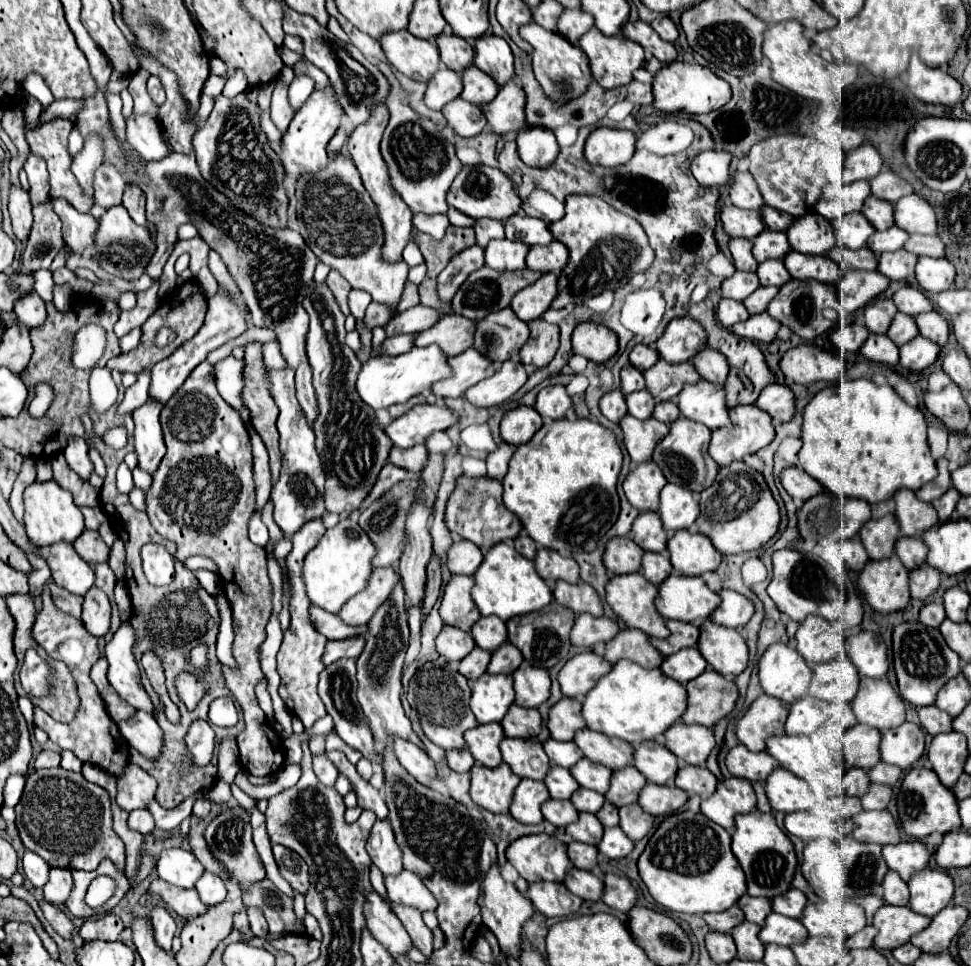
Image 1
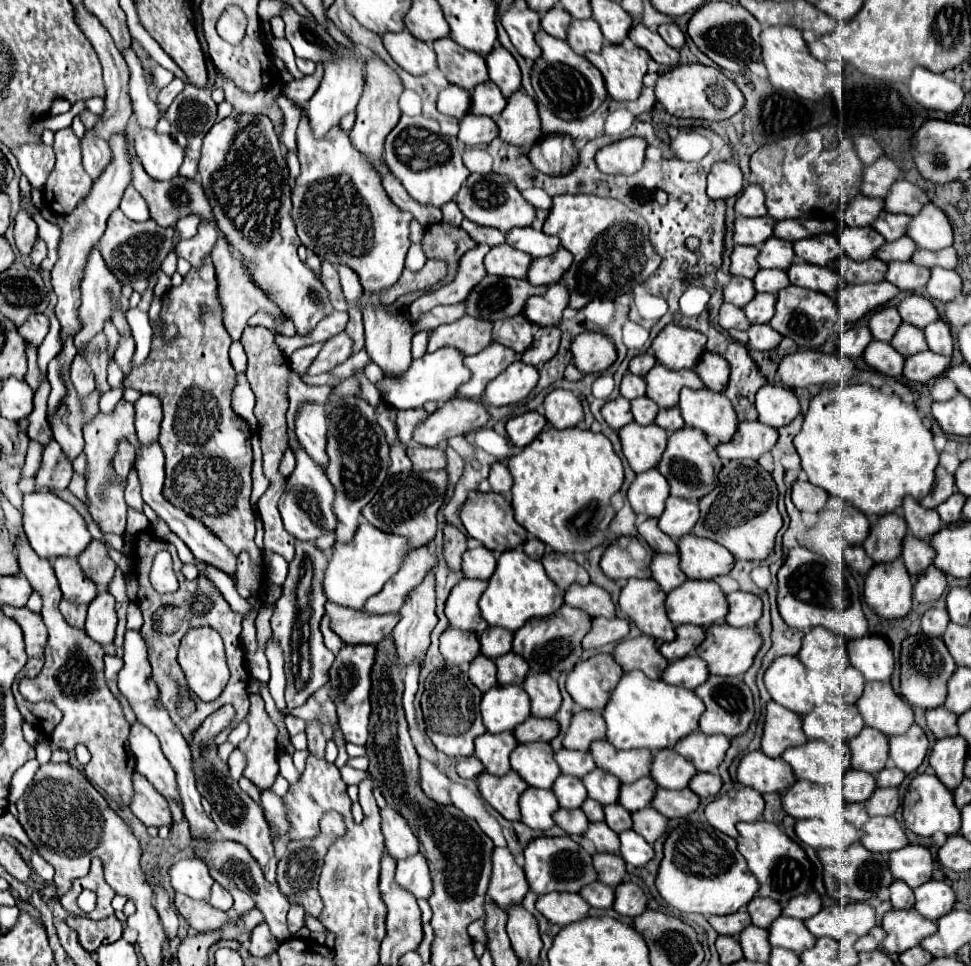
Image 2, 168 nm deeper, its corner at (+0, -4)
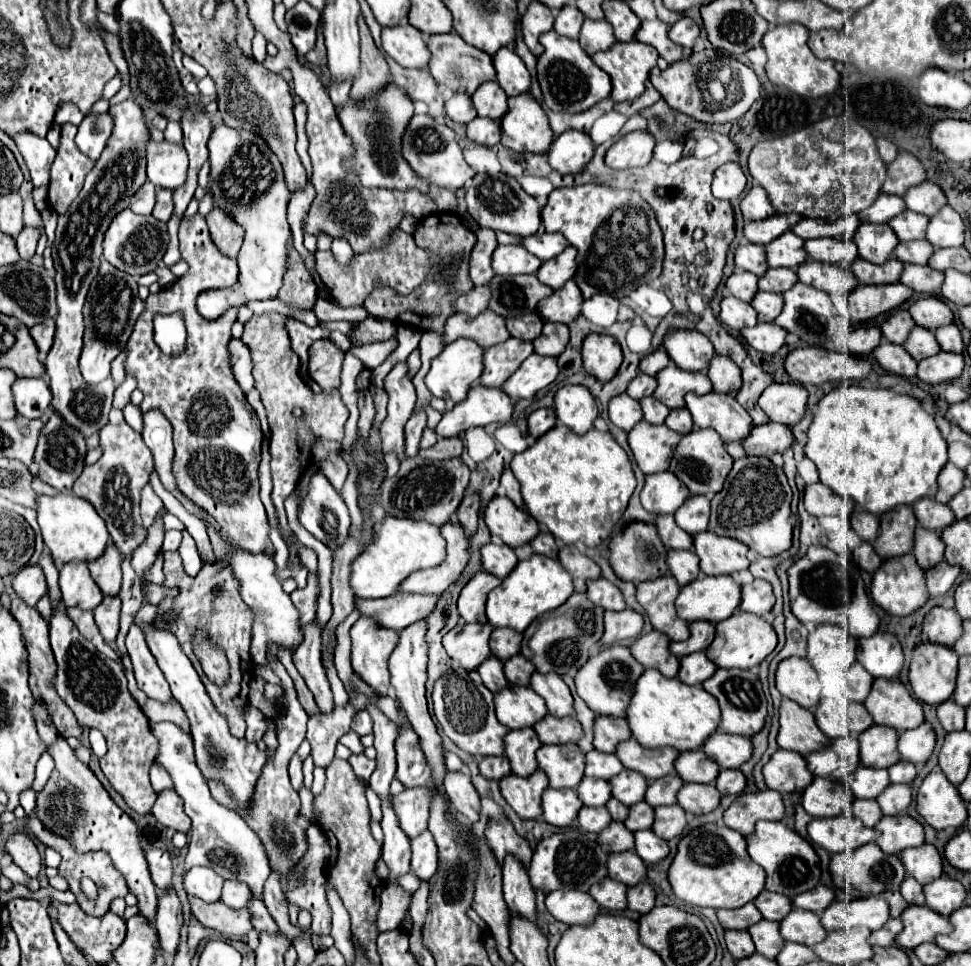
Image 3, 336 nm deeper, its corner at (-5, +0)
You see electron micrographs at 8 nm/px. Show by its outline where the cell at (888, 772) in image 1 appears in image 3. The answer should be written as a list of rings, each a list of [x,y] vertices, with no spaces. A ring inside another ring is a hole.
[[[899,761],[889,767],[889,777],[891,783],[911,783],[917,775],[917,767],[909,761]]]

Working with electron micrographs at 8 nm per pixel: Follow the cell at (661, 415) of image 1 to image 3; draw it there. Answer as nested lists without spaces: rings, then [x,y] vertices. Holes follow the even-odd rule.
[[[675,409],[669,413],[665,425],[673,431],[677,431],[679,435],[687,435],[691,429],[693,429],[693,421],[691,421],[691,415],[687,409]]]

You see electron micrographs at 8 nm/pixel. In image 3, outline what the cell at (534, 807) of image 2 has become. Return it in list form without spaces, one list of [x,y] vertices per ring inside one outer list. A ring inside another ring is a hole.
[[[547,789],[543,793],[543,819],[555,827],[569,827],[583,807],[575,789]]]

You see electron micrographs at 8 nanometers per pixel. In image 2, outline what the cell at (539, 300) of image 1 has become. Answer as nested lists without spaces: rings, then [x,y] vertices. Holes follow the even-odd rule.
[[[552,283],[548,285],[548,291],[544,295],[536,295],[528,299],[524,305],[524,315],[528,321],[534,325],[556,325],[560,321],[560,313],[568,305],[568,291],[562,283]]]

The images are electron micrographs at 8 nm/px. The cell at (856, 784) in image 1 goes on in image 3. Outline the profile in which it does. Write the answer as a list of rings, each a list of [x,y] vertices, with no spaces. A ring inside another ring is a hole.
[[[859,767],[855,771],[851,789],[857,799],[875,799],[885,791],[889,785],[889,775],[887,769],[871,769],[871,767]]]

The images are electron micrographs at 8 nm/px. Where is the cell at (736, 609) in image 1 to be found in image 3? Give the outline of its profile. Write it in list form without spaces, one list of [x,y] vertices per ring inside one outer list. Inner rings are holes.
[[[755,579],[751,585],[743,585],[743,601],[739,605],[741,611],[763,615],[765,611],[771,611],[773,605],[775,605],[773,589],[763,579]]]

